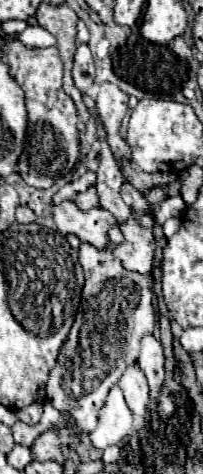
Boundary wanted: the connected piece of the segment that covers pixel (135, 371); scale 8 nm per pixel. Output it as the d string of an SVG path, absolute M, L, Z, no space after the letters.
M131 365L125 375L119 381L119 387L125 395L127 407L131 409L133 415L145 415L147 411L147 399L149 399L149 387L143 371L139 365Z

